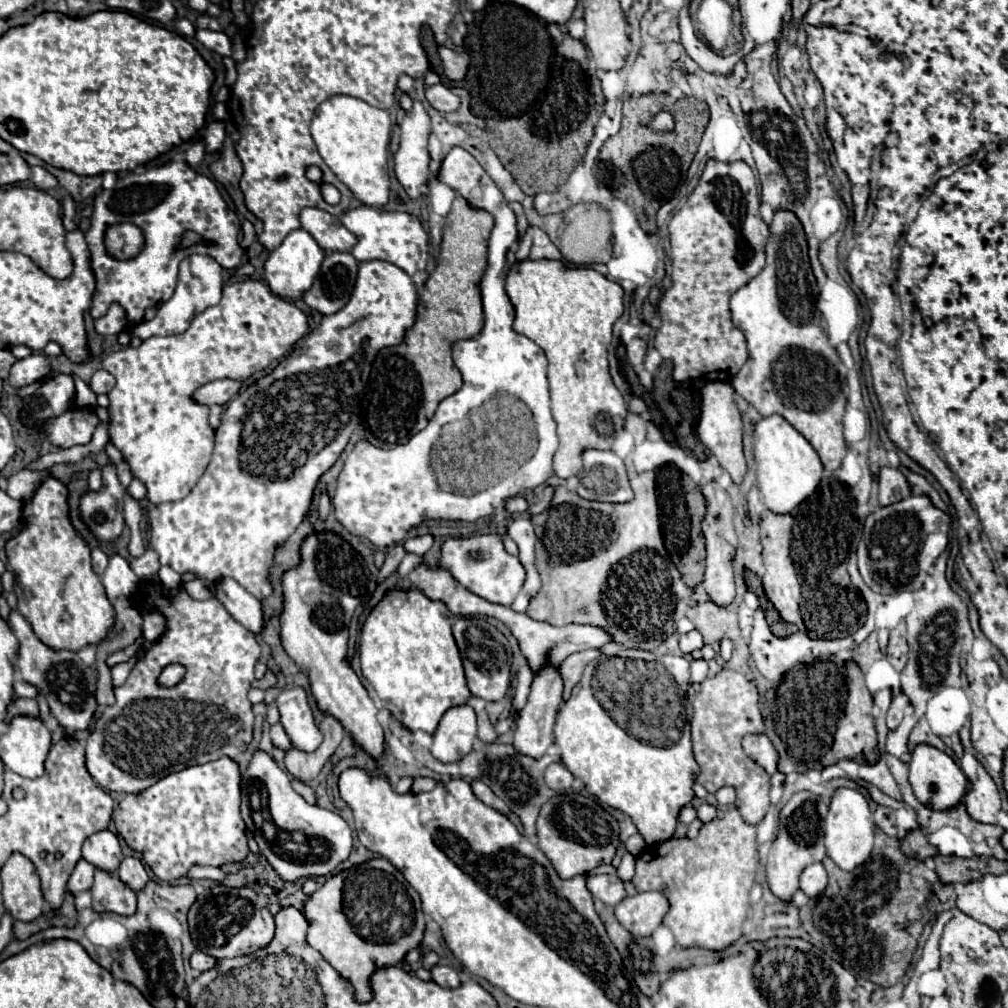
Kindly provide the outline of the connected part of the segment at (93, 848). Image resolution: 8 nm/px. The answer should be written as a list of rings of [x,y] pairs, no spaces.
[[[103,829],[87,837],[87,841],[83,843],[83,859],[93,863],[97,869],[113,873],[123,859],[117,835],[111,833],[109,829]]]

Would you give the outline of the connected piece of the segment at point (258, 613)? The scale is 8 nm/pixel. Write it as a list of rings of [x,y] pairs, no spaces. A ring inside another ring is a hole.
[[[227,577],[219,579],[215,587],[215,597],[223,603],[227,613],[235,617],[235,621],[239,621],[253,633],[259,633],[263,629],[263,609],[257,597],[253,597],[237,581],[231,581]]]

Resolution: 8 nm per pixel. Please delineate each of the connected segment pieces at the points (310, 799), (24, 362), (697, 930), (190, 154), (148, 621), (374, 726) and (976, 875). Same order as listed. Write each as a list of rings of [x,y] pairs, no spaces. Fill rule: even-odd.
[[[293,779],[293,781],[291,781],[291,787],[293,787],[293,789],[295,789],[295,791],[297,791],[297,793],[307,801],[307,803],[311,803],[311,805],[315,803],[315,793],[313,793],[311,787],[307,787],[303,781]]]
[[[33,353],[33,355],[25,357],[25,359],[19,359],[11,367],[11,371],[9,371],[9,383],[15,389],[19,389],[19,387],[25,387],[25,385],[31,385],[35,381],[45,379],[49,373],[51,373],[51,365],[49,365],[47,355]]]
[[[727,809],[723,819],[713,819],[705,823],[695,839],[667,839],[665,843],[651,847],[651,851],[643,851],[637,857],[637,867],[633,875],[633,883],[637,891],[663,891],[671,903],[669,913],[663,923],[673,931],[679,947],[705,947],[713,951],[721,951],[733,941],[741,937],[741,927],[749,909],[749,889],[755,881],[755,871],[759,865],[755,827],[747,825],[737,809]]]
[[[195,141],[187,153],[185,153],[185,161],[191,165],[191,167],[197,167],[201,161],[203,161],[203,155],[205,155],[205,141]]]
[[[147,613],[147,615],[145,615],[143,633],[141,633],[141,637],[143,637],[143,645],[139,647],[137,653],[141,653],[147,645],[151,645],[151,643],[161,635],[163,625],[165,625],[165,623],[163,623],[163,617],[161,617],[159,613]]]
[[[311,531],[301,543],[301,563],[285,571],[281,577],[283,611],[279,615],[279,623],[281,623],[281,645],[285,653],[307,673],[311,693],[319,711],[335,717],[351,735],[353,745],[361,747],[371,757],[379,759],[385,755],[385,749],[387,749],[387,739],[385,739],[387,733],[383,725],[377,721],[379,709],[375,707],[375,701],[367,693],[365,685],[357,677],[351,663],[347,661],[349,625],[351,625],[355,609],[361,605],[363,597],[367,595],[369,583],[371,583],[369,567],[365,559],[351,547],[351,543],[347,543],[337,533],[331,533],[331,531]]]
[[[935,855],[935,871],[943,883],[967,883],[973,879],[981,879],[983,875],[989,873],[989,861],[971,857],[971,859],[961,859],[961,857],[945,857],[945,855]]]

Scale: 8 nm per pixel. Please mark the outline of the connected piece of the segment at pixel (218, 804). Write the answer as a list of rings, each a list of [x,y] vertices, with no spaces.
[[[221,757],[215,761],[209,761],[205,765],[193,765],[179,773],[171,773],[163,779],[159,779],[149,789],[125,795],[123,801],[113,811],[113,821],[117,831],[123,835],[127,845],[141,855],[141,859],[153,869],[153,873],[163,881],[175,881],[193,865],[211,865],[221,867],[229,861],[243,861],[249,853],[247,839],[245,839],[245,823],[239,813],[241,803],[241,773],[233,759]]]

